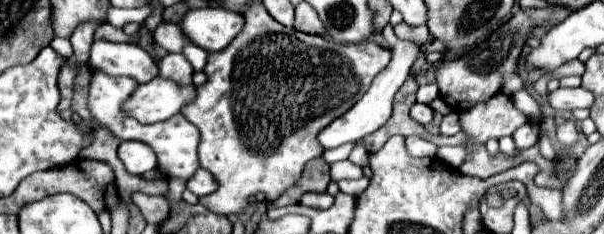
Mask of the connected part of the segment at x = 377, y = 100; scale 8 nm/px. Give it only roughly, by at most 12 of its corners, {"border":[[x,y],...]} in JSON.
{"border":[[382,35],[388,67],[348,113],[318,135],[324,149],[356,143],[392,115],[392,99],[410,77],[422,45]]}

